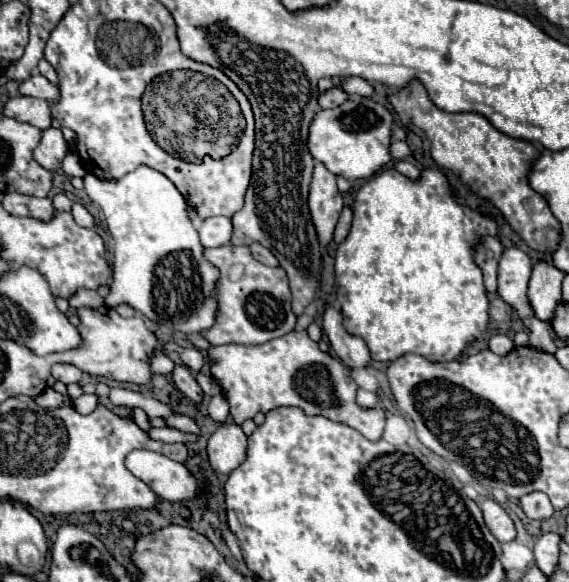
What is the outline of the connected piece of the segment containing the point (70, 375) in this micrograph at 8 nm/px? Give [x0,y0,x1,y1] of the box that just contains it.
[51,364,83,384]

